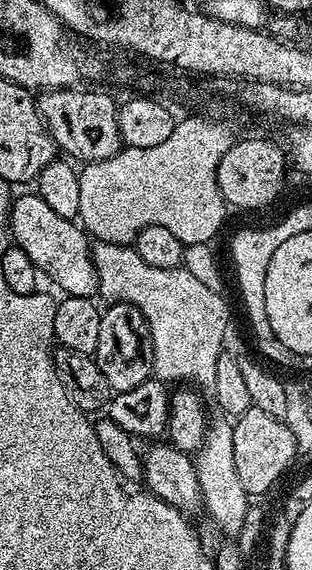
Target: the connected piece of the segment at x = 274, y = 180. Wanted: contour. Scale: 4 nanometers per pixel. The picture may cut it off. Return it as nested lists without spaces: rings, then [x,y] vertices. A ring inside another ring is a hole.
[[[244,138],[233,141],[216,169],[216,183],[229,207],[240,210],[260,210],[280,194],[284,186],[286,154],[264,138]]]

